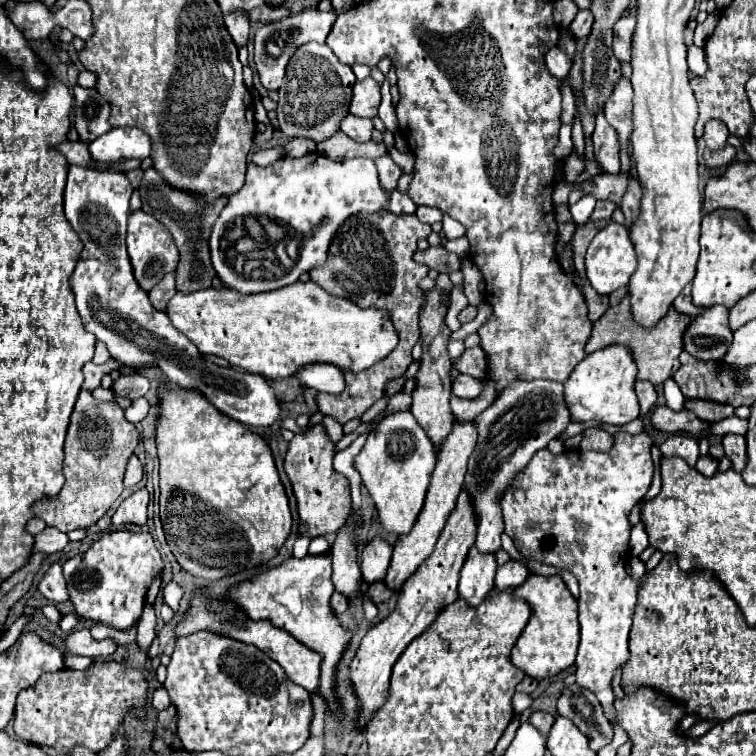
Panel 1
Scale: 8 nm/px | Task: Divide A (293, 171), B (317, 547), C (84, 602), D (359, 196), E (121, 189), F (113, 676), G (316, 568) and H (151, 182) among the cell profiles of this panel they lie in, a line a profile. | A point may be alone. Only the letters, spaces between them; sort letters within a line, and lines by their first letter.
A D
B
C
E
F
G
H

